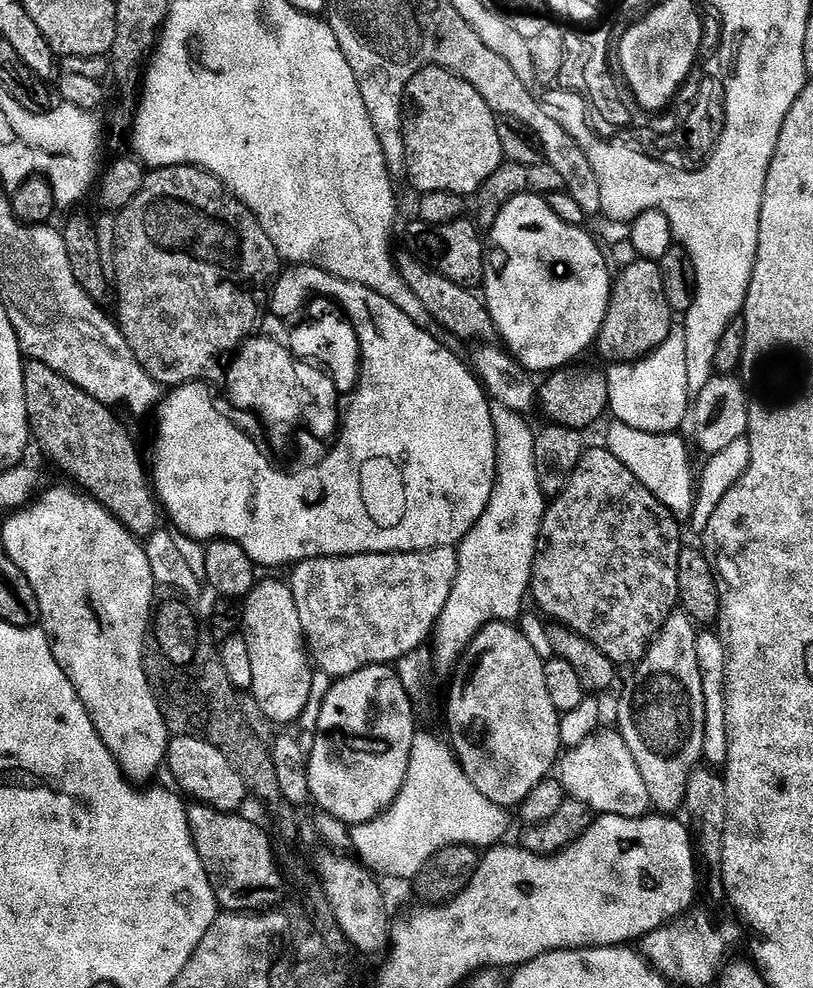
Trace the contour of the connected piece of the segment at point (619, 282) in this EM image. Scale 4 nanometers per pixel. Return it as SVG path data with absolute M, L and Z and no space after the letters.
M634 259L633 264L628 264L621 270L620 276L615 277L612 286L612 296L608 300L606 318L600 327L598 349L608 362L631 362L657 348L672 333L674 327L674 313L666 298L666 289L663 286L662 270L655 260Z

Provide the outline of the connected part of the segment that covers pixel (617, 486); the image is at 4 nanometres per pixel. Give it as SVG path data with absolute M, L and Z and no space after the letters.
M589 447L570 482L544 509L540 543L536 546L532 563L530 596L536 599L535 607L549 621L552 619L557 625L594 642L594 646L598 646L598 650L602 650L613 664L639 664L680 602L680 524L672 511L606 447Z

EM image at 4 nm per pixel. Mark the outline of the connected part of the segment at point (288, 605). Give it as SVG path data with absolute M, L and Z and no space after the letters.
M261 579L256 587L248 593L242 604L244 623L242 633L249 644L250 663L253 670L253 684L250 696L256 699L258 707L264 711L268 720L276 724L288 724L299 721L302 710L306 710L306 702L310 698L310 686L314 675L310 663L310 653L306 647L302 622L298 622L298 606L294 606L292 589L280 580Z

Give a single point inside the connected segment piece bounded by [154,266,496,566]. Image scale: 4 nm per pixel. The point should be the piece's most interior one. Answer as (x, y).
(413, 465)

